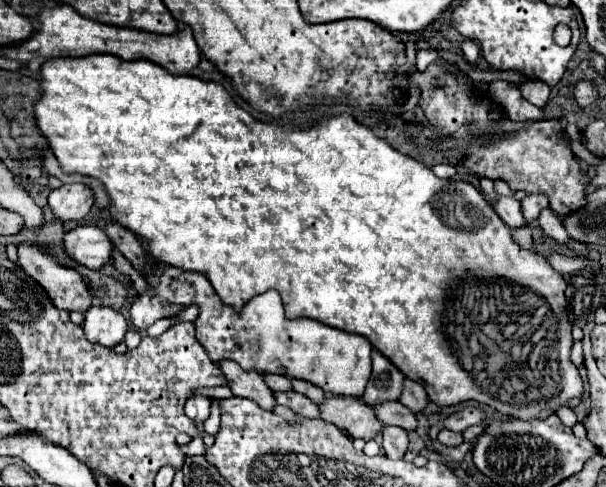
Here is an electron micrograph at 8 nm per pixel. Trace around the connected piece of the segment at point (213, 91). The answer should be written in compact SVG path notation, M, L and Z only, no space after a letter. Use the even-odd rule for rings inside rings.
M88 54L88 56L78 56L78 58L72 58L72 56L60 56L60 58L50 58L42 64L40 68L40 92L42 96L36 100L36 106L34 106L34 112L36 112L36 126L38 130L44 134L44 138L48 140L48 146L52 148L62 172L66 174L82 174L82 176L92 176L96 180L100 180L104 184L104 190L110 198L110 206L106 208L106 212L110 214L110 218L114 222L118 222L120 226L124 226L126 230L134 232L140 242L144 244L144 250L156 260L156 262L162 262L166 266L176 266L176 268L182 268L182 270L194 270L194 272L200 272L204 274L210 284L214 286L214 290L218 292L218 296L222 298L224 304L230 304L234 306L236 310L240 310L252 296L256 294L262 294L270 288L278 290L280 296L282 296L282 302L284 302L284 310L286 310L286 318L300 318L300 316L306 316L306 318L314 318L318 322L324 322L328 326L334 326L334 328L340 328L344 332L354 332L354 334L360 334L360 336L366 336L374 348L378 348L404 376L420 382L424 386L424 390L428 392L428 398L438 404L438 406L450 406L450 404L458 404L458 402L466 402L466 400L476 400L476 402L482 402L482 404L488 404L492 406L494 410L502 412L502 414L508 414L508 416L514 416L514 418L520 418L520 420L532 420L532 418L546 418L550 416L558 406L572 406L578 402L578 398L582 396L582 378L576 370L576 366L572 364L570 360L570 348L572 348L572 334L570 334L570 322L568 322L568 316L566 316L566 300L564 300L564 290L566 290L566 280L562 274L558 274L550 264L548 260L542 256L542 254L536 254L532 250L522 250L510 236L510 228L498 218L498 214L492 210L492 206L486 202L486 198L482 196L480 190L476 190L472 184L468 182L462 182L462 180L440 180L428 166L424 166L422 162L398 152L396 148L392 148L386 140L378 138L368 126L360 124L352 114L338 114L338 116L322 116L320 120L312 122L312 124L304 124L304 126L282 126L282 124L276 124L276 122L262 122L262 120L256 120L254 116L250 116L246 110L242 110L234 100L232 96L224 90L224 86L220 86L218 82L208 82L208 80L200 80L196 76L178 76L178 74L170 74L168 70L164 70L162 66L154 64L154 62L148 62L148 60L122 60L120 56L114 56L114 54ZM456 196L462 196L464 198L464 208L456 208ZM502 256L502 268L488 268L488 264L484 262L490 262L490 260L496 260Z

